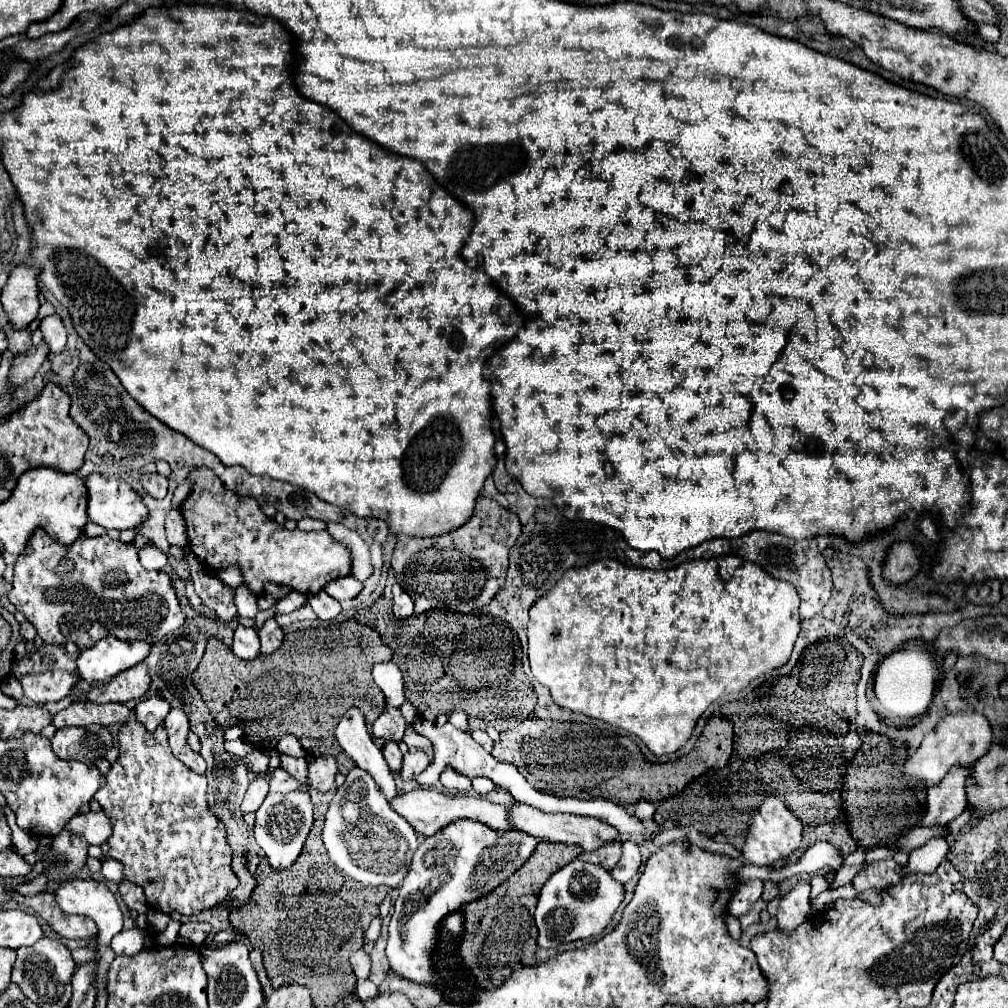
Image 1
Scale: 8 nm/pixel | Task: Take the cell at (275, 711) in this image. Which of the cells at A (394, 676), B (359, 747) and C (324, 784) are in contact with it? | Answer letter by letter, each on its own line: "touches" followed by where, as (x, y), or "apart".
A: touches (376, 662)
B: touches (340, 720)
C: touches (326, 755)

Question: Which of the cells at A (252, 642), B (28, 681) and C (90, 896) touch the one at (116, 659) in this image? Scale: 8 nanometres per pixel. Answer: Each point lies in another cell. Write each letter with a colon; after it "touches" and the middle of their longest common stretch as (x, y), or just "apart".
A: apart
B: touches (77, 673)
C: apart

